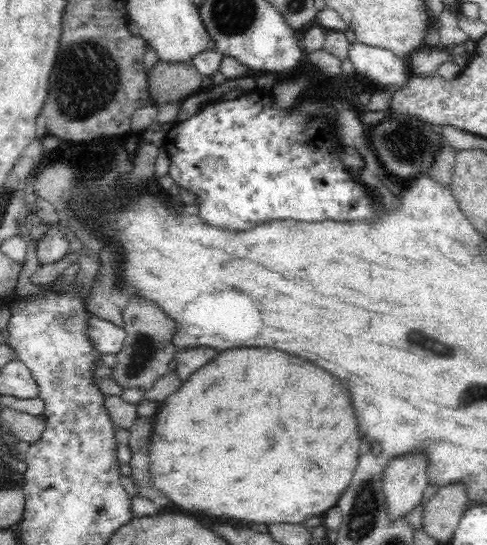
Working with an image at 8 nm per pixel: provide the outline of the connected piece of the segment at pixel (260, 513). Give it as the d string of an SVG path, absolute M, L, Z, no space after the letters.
M234 348L234 350L228 350L228 352L222 352L218 354L210 364L206 364L206 368L198 370L194 376L190 376L190 380L186 380L186 384L181 384L182 388L178 392L173 392L169 397L166 397L164 401L160 402L157 413L155 414L152 425L153 431L151 432L151 441L149 444L149 467L150 467L150 484L156 490L168 496L183 514L192 514L192 516L206 516L206 518L216 518L216 520L222 520L222 522L242 522L242 524L298 524L304 522L307 518L312 516L322 516L326 510L330 507L336 506L339 496L348 488L350 484L350 476L354 474L354 464L357 466L358 462L358 446L360 446L360 440L358 440L358 432L354 432L357 428L354 428L355 414L354 410L350 408L350 396L346 396L346 388L342 388L342 382L338 378L334 378L332 374L328 374L326 370L298 358L298 356L292 356L292 354L286 354L286 352L278 352L278 350L272 350L272 352L266 352L266 348Z

